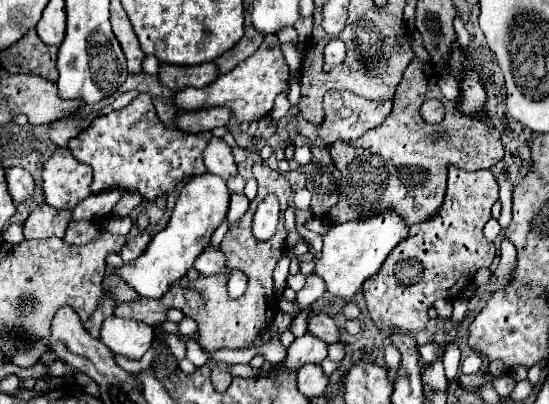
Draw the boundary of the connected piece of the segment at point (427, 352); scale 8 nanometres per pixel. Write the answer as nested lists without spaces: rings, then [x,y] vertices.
[[[430,342],[430,344],[420,346],[418,352],[420,352],[424,364],[430,364],[430,360],[434,360],[434,352],[444,352],[444,344],[434,344],[434,342]]]

